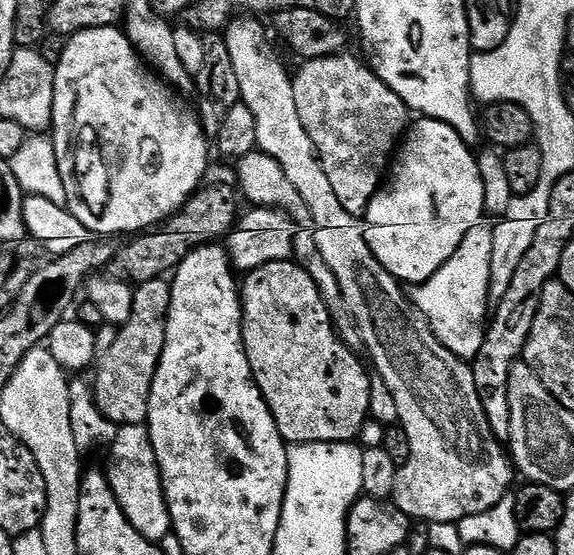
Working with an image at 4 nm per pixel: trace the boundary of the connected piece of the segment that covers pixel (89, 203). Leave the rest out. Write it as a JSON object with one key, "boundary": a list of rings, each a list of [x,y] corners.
{"boundary":[[[107,25],[106,27],[94,27],[93,29],[87,29],[81,33],[75,33],[73,37],[67,38],[66,44],[60,50],[60,61],[54,66],[54,72],[52,75],[54,79],[54,107],[52,108],[52,128],[50,130],[50,138],[53,143],[53,149],[56,152],[56,165],[58,175],[60,176],[60,186],[63,189],[62,201],[66,206],[68,212],[74,215],[74,219],[78,219],[78,223],[82,223],[82,227],[86,227],[89,234],[92,235],[116,235],[112,233],[132,233],[130,235],[139,234],[141,231],[151,230],[153,227],[159,226],[161,223],[168,220],[173,213],[176,213],[186,204],[188,200],[192,197],[193,193],[197,189],[201,188],[202,182],[200,181],[204,177],[204,172],[208,169],[208,149],[210,153],[210,141],[206,136],[203,129],[200,127],[199,120],[195,112],[186,110],[180,106],[180,101],[175,92],[151,68],[145,67],[142,64],[142,58],[139,53],[137,53],[136,48],[129,43],[127,36],[119,28]]]}

